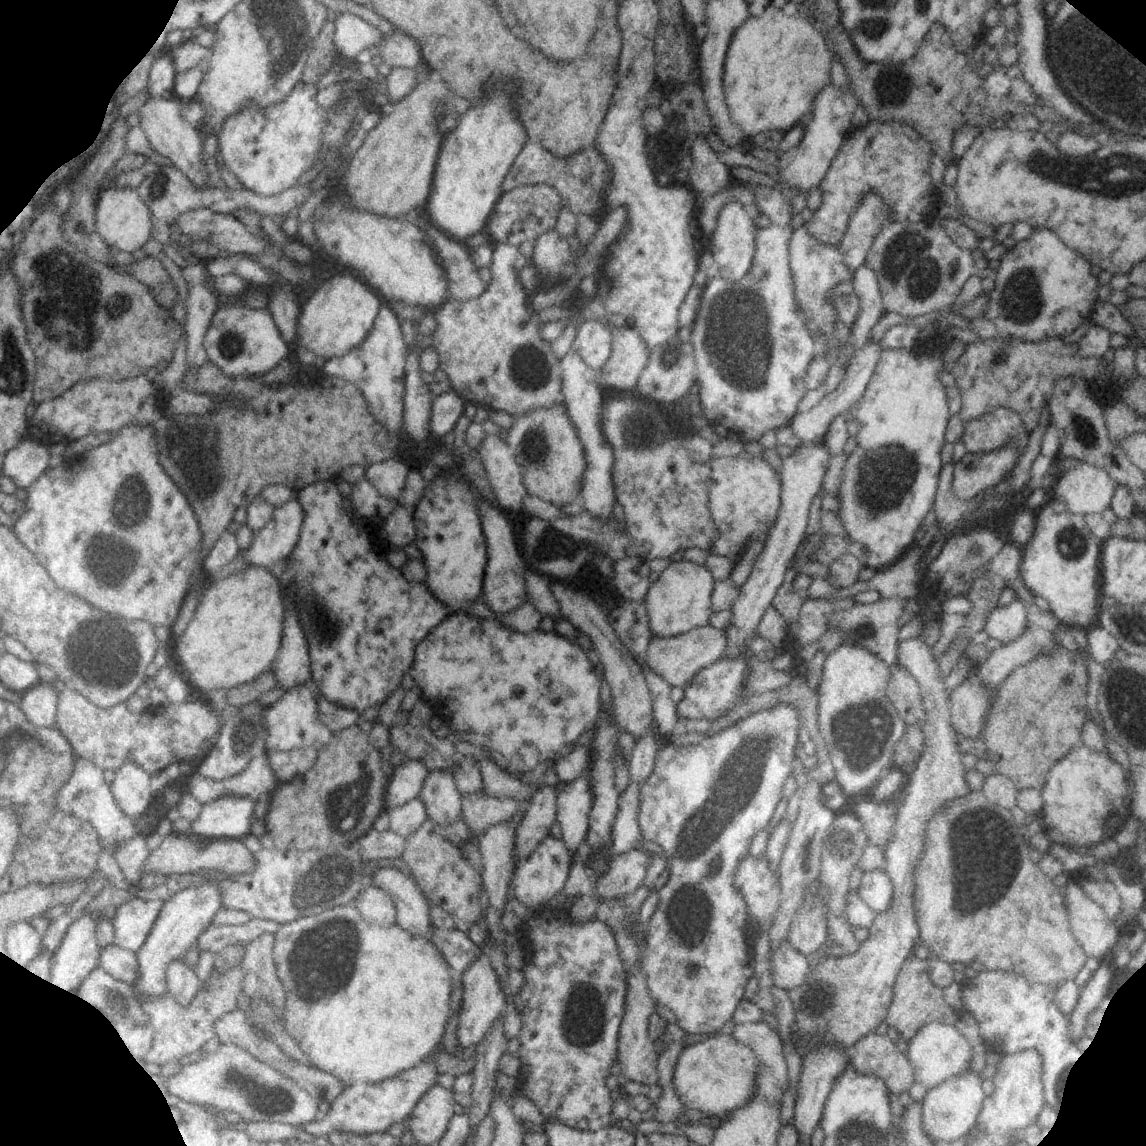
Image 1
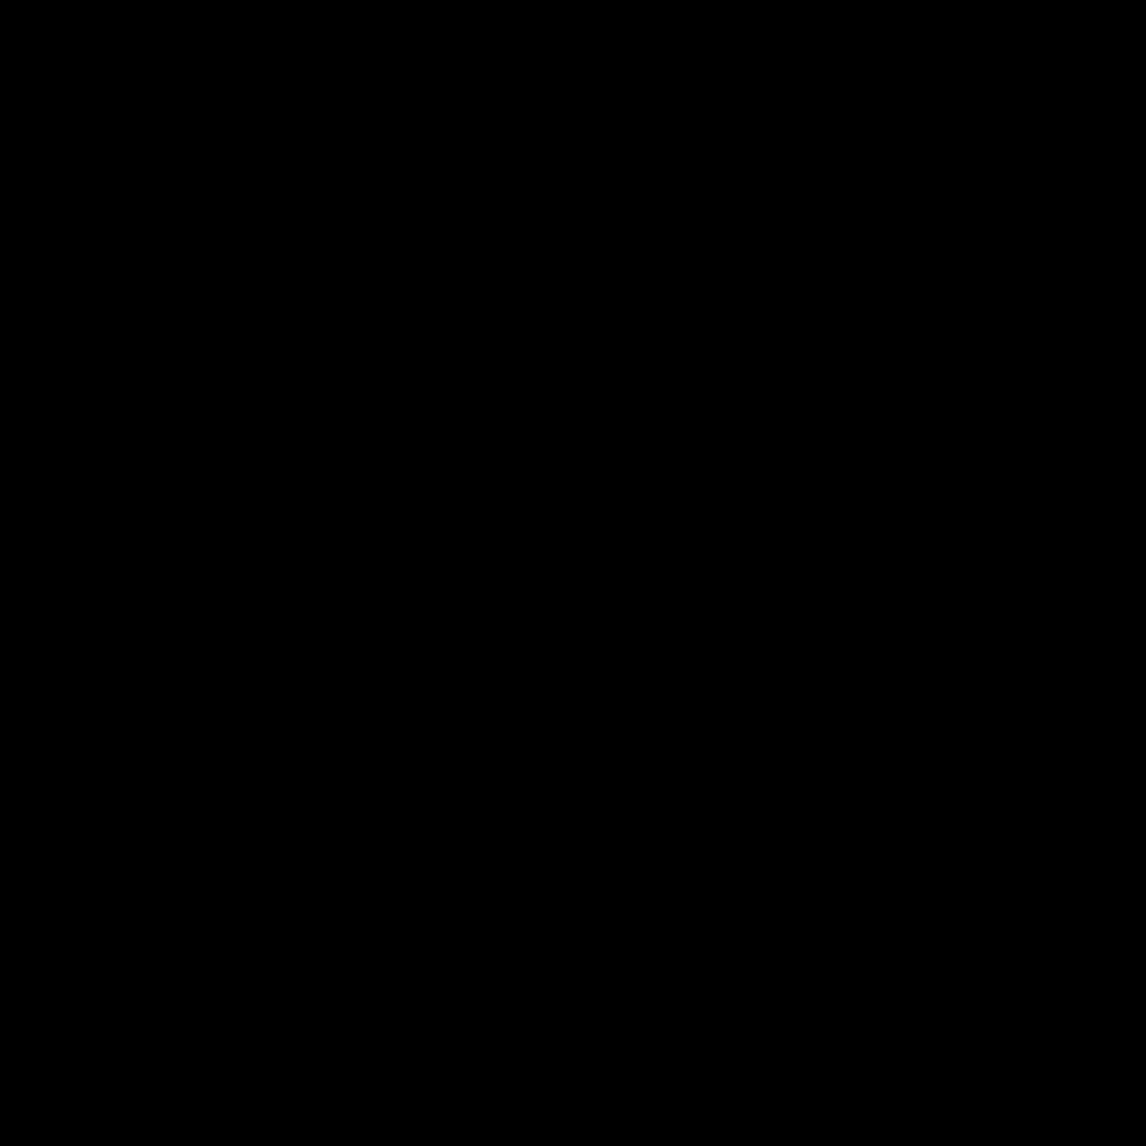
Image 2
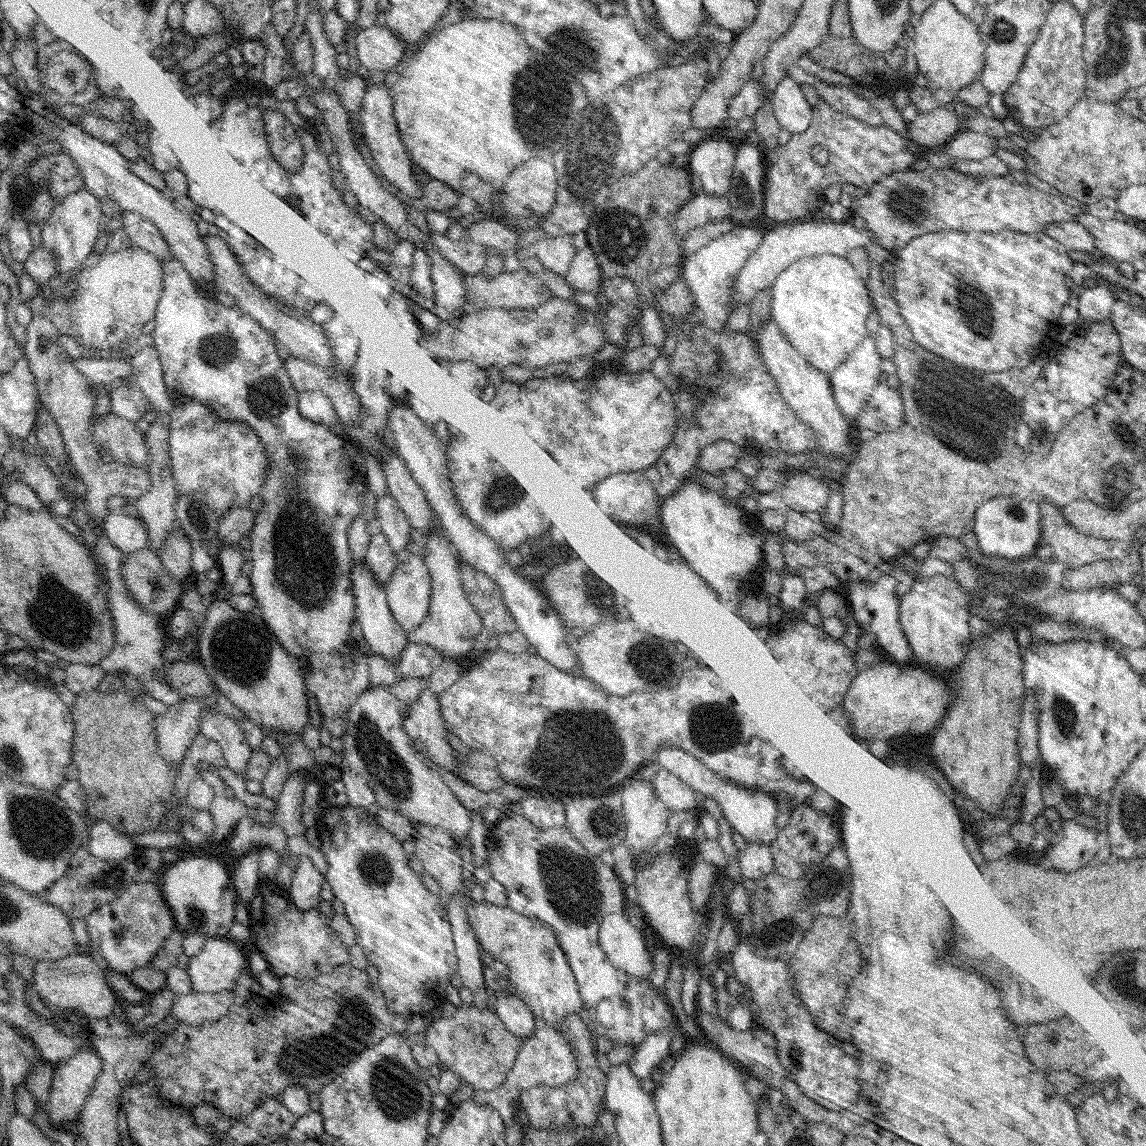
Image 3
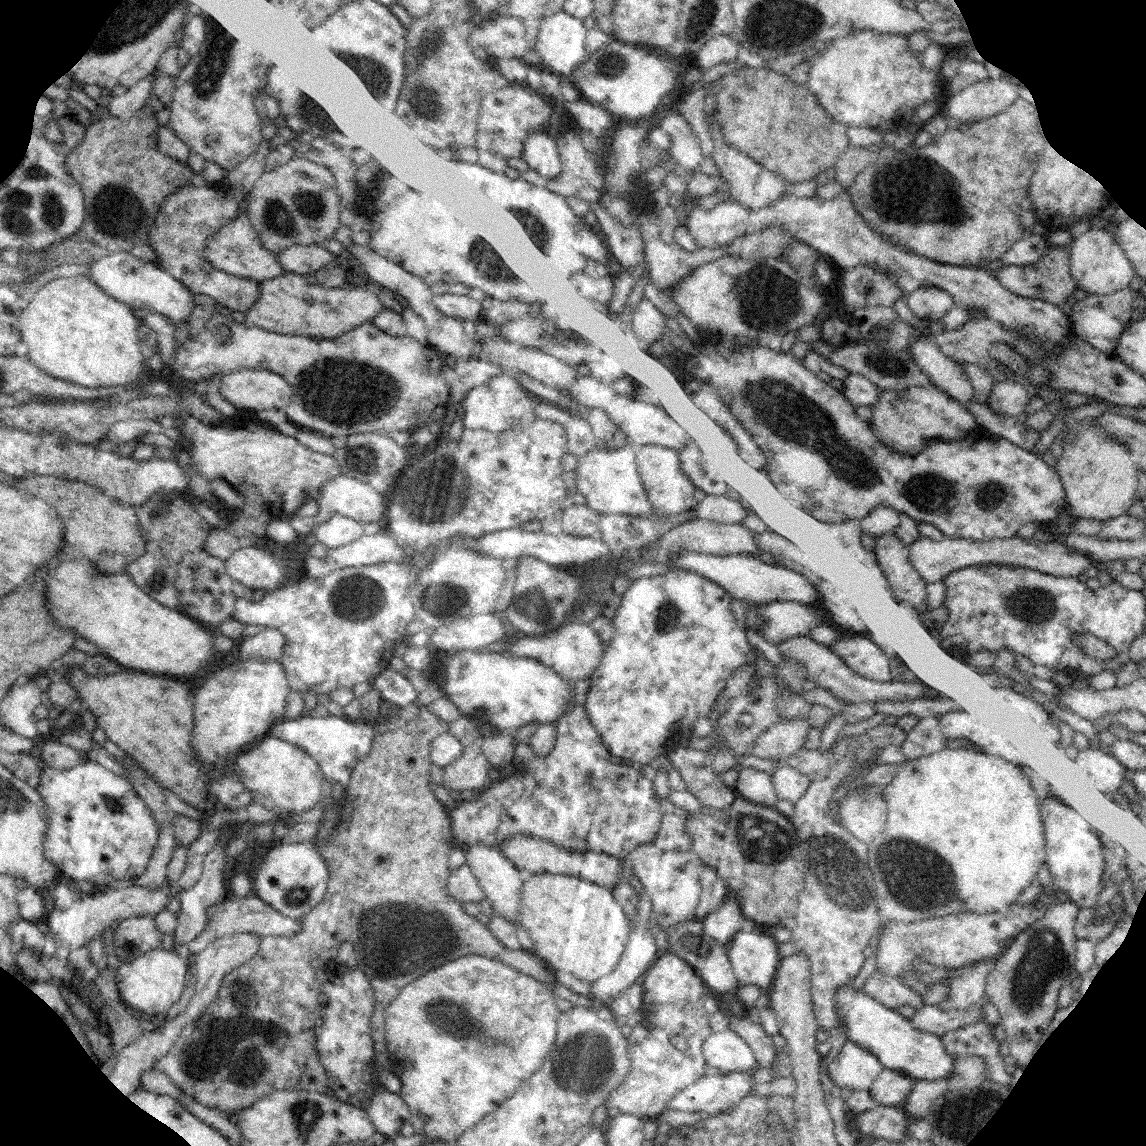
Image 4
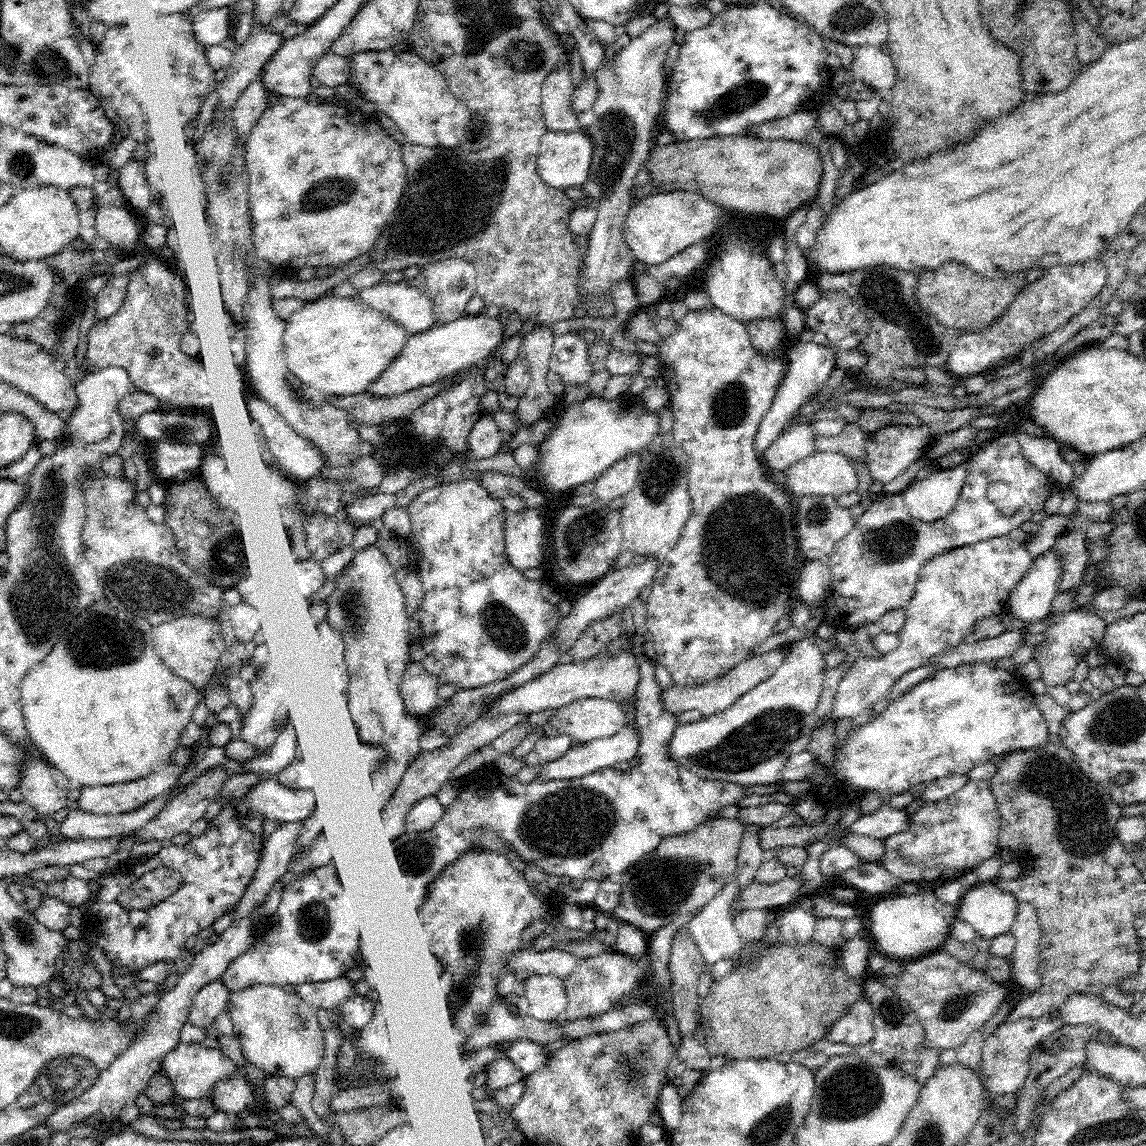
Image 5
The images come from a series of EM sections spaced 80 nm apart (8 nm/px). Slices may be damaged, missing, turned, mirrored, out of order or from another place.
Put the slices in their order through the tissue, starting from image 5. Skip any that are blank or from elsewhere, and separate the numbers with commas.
5, 3, 4, 1

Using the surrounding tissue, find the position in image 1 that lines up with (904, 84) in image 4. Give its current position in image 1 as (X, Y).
(1089, 835)

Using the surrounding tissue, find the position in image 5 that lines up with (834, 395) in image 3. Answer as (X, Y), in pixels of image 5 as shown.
(429, 330)

